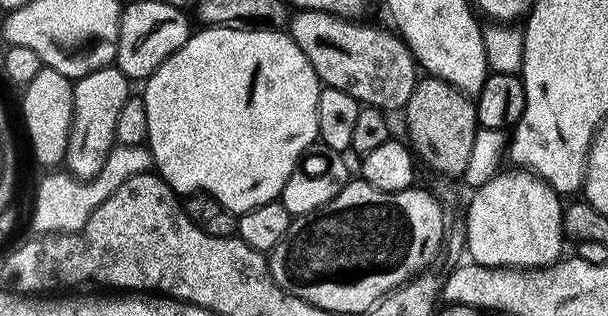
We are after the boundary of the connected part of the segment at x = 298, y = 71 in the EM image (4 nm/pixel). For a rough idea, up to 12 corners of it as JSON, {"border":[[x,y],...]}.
{"border":[[204,26],[143,85],[155,171],[226,210],[317,143],[284,30]]}

